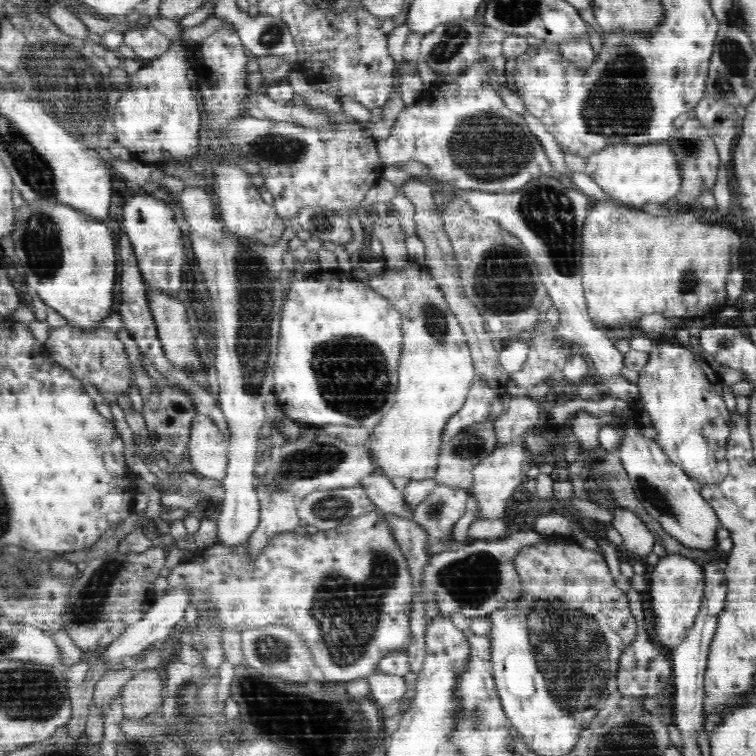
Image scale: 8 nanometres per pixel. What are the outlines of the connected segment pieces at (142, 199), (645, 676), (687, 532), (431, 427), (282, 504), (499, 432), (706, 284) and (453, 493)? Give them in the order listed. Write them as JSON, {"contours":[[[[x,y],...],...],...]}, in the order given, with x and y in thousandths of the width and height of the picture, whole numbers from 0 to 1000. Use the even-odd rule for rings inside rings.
{"contours":[[[[185,254],[167,263],[161,283],[161,299],[175,321],[181,351],[193,378],[212,382],[225,393],[233,393],[241,381],[241,352],[246,341],[241,329],[241,295],[234,275],[204,257]]],[[[791,712],[788,717],[798,730],[807,759],[815,770],[815,776],[823,780],[832,792],[833,806],[836,806],[836,812],[841,816],[844,829],[841,847],[820,868],[820,878],[817,878],[817,892],[815,894],[817,914],[828,923],[857,923],[869,922],[870,918],[885,918],[884,907],[888,909],[889,906],[885,906],[884,902],[886,902],[886,897],[890,897],[889,872],[876,861],[876,856],[870,854],[870,851],[865,851],[865,844],[860,843],[860,837],[857,837],[858,819],[857,812],[853,810],[853,794],[851,794],[853,786],[839,780],[835,767],[820,758],[817,751],[820,738],[817,737],[815,722],[804,714],[796,714],[796,712]]],[[[810,545],[806,560],[825,571],[820,594],[815,598],[829,626],[840,656],[853,671],[861,685],[881,698],[881,705],[913,725],[939,725],[947,720],[947,701],[950,683],[943,669],[929,657],[927,640],[907,628],[898,616],[892,615],[886,606],[865,585],[853,577],[854,569],[840,554],[839,548],[820,546],[815,550]]],[[[542,348],[529,357],[511,352],[511,357],[504,364],[489,366],[487,377],[500,389],[511,393],[529,414],[534,450],[521,534],[509,552],[489,570],[485,590],[491,595],[491,604],[500,623],[513,632],[540,632],[544,636],[575,634],[586,569],[594,553],[614,537],[619,513],[627,505],[628,487],[623,463],[612,435],[607,431],[607,423],[594,409],[587,385],[582,381],[579,372],[569,364],[563,349]]],[[[347,632],[340,640],[341,661],[344,665],[344,693],[328,714],[331,737],[340,737],[362,709],[370,705],[389,702],[399,694],[394,677],[393,663],[386,653],[358,652],[349,643]]],[[[677,526],[672,542],[652,556],[656,579],[661,586],[671,586],[690,579],[693,571],[704,569],[717,549],[714,534],[698,526]]],[[[808,263],[779,274],[770,328],[778,415],[788,426],[807,429],[858,415],[921,421],[952,413],[962,402],[963,344],[968,357],[980,349],[979,312],[970,299],[929,294],[915,280],[861,284]]],[[[586,642],[579,643],[563,661],[560,661],[552,671],[546,675],[546,689],[550,690],[557,698],[566,702],[569,708],[570,717],[583,716],[591,720],[594,716],[593,709],[595,709],[602,693],[608,688],[608,685],[616,679],[616,661],[619,661],[620,653],[618,653],[616,647],[603,647],[598,644],[590,644]]]]}

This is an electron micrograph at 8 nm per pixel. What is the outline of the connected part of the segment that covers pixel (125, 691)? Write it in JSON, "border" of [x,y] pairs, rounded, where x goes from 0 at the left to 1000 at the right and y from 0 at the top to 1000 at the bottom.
{"border":[[[209,885],[177,893],[160,911],[161,942],[167,952],[189,951],[210,939],[217,922],[217,902]]]}

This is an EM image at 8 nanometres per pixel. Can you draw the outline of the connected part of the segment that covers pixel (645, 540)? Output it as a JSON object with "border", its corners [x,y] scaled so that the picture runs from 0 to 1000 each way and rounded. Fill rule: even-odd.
{"border":[[[815,669],[807,693],[823,708],[828,728],[849,737],[854,737],[858,730],[862,730],[866,720],[865,709],[839,677]]]}

